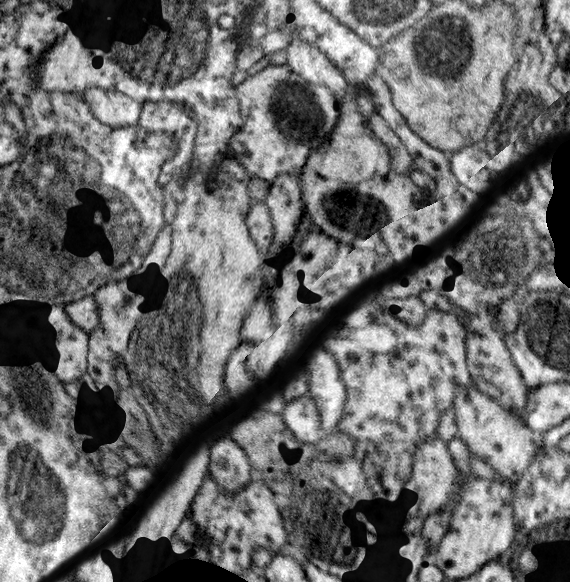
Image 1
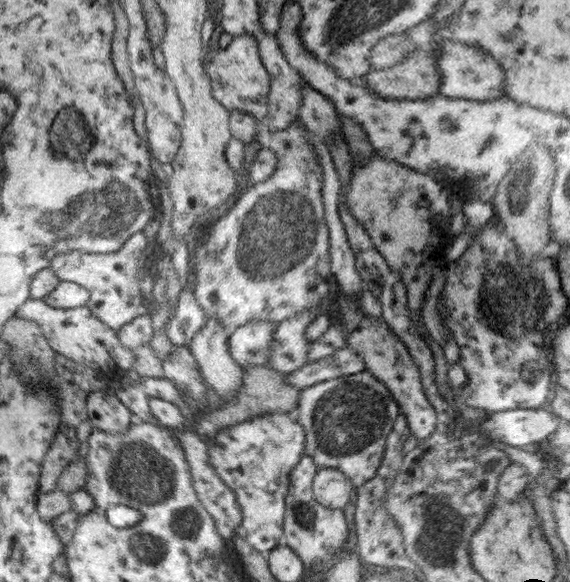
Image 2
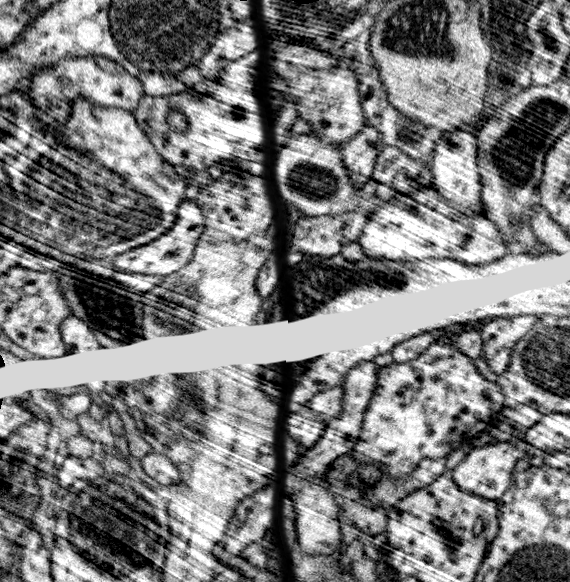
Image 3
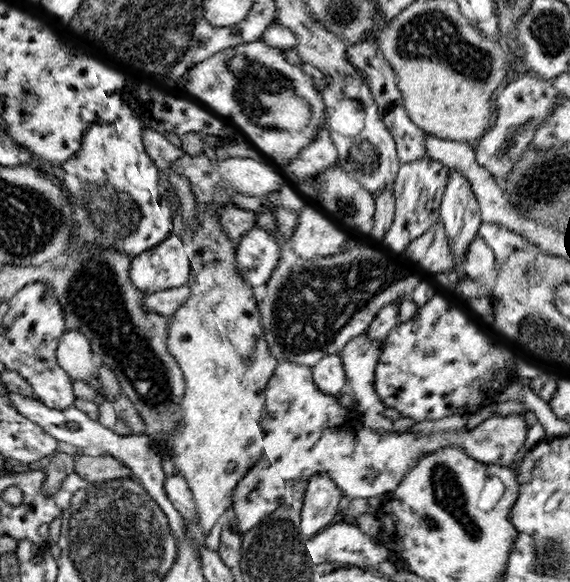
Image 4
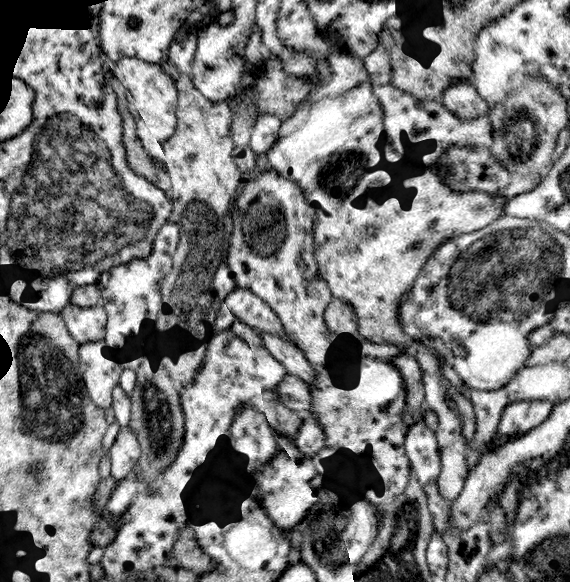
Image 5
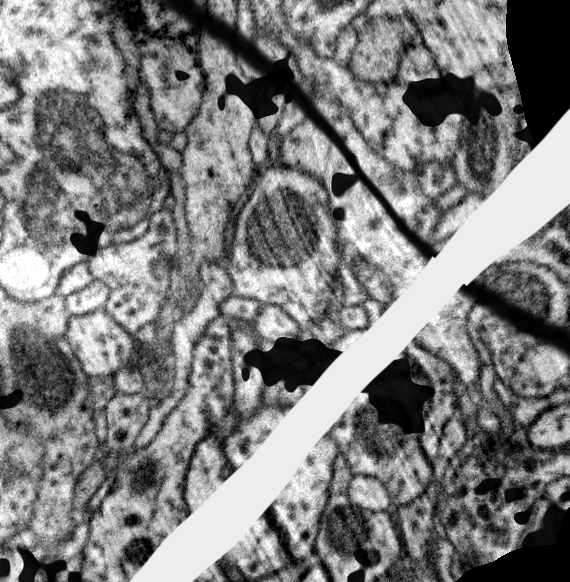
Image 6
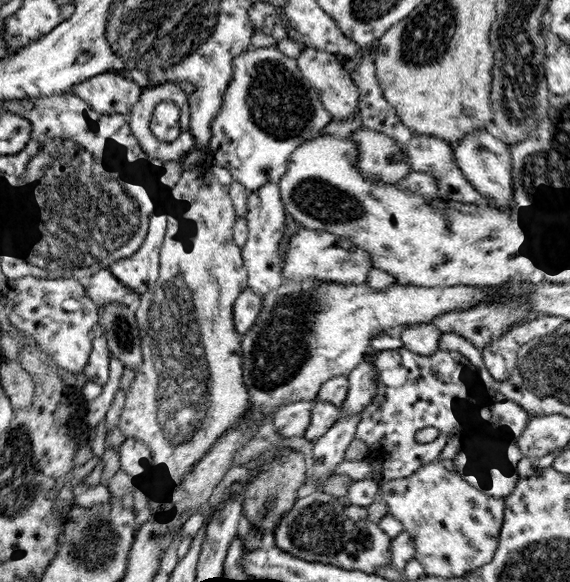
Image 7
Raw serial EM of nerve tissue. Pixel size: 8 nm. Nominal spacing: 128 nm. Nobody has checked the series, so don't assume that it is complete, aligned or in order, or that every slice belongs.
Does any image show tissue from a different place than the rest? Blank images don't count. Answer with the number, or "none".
none

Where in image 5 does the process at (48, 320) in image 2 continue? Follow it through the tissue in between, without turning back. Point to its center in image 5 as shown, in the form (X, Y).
(100, 372)

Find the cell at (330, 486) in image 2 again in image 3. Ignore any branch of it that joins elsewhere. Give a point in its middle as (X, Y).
(305, 427)

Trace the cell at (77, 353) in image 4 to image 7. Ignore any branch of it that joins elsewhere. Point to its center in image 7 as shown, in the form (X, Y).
(97, 369)

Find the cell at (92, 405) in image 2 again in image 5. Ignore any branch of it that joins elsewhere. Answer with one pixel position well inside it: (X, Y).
(124, 450)

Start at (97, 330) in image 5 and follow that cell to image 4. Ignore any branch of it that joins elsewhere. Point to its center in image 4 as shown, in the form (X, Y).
(26, 340)

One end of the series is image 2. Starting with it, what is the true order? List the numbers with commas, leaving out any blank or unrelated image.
2, 6, 5, 1, 7, 3, 4

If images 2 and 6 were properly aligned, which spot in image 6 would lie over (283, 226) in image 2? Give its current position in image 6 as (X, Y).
(287, 224)

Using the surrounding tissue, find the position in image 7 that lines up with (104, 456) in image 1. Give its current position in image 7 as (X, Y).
(100, 426)

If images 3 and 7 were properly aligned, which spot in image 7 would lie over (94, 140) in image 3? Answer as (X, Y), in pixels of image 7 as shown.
(87, 148)

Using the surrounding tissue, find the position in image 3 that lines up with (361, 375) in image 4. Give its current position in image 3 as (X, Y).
(350, 410)

